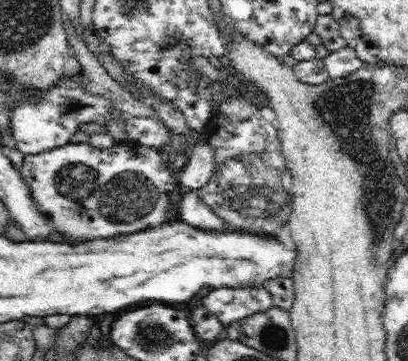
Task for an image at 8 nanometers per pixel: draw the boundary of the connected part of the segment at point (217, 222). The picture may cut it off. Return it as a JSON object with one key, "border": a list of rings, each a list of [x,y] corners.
{"border":[[[184,190],[180,197],[179,207],[180,219],[198,229],[220,232],[234,230],[234,232],[244,232],[245,235],[257,235],[261,239],[272,238],[265,231],[255,233],[255,231],[247,231],[247,229],[239,229],[239,227],[228,225],[219,215],[216,215],[215,211],[212,211],[204,203],[203,199],[200,199],[196,190]]]}

